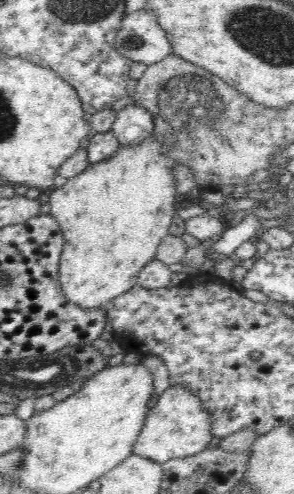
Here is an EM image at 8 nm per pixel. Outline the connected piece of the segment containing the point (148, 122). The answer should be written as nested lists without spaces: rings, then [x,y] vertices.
[[[128,104],[117,114],[111,130],[118,138],[120,146],[139,146],[153,134],[153,114],[145,108]]]

